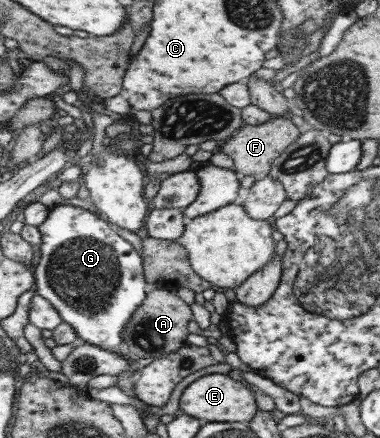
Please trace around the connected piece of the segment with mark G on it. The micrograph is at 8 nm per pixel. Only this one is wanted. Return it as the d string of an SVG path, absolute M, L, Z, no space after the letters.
M54 205L48 208L45 220L36 227L40 231L41 256L33 273L36 294L46 299L76 338L122 358L131 358L128 352L122 351L123 331L148 291L137 250L105 219L81 207Z

